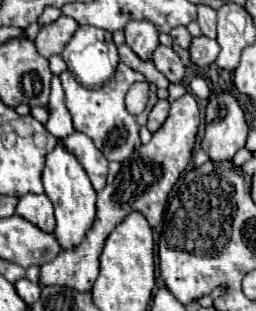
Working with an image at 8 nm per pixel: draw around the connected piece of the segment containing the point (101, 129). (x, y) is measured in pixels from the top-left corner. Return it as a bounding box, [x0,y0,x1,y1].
[60,64,158,162]

